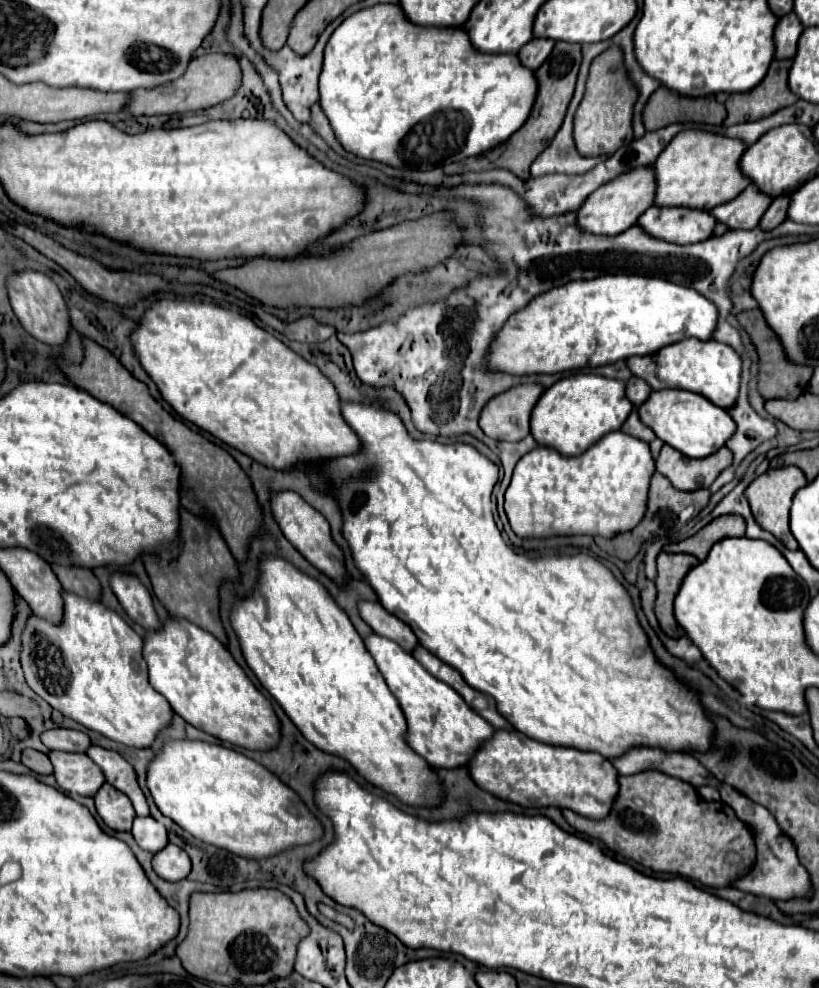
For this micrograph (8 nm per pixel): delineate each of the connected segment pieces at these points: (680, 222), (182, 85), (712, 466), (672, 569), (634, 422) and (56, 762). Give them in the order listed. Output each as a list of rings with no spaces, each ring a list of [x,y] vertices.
[[[649,207],[637,219],[637,227],[665,243],[691,245],[713,235],[715,219],[709,217],[709,211]]]
[[[221,53],[201,55],[201,57],[193,57],[189,61],[185,75],[181,75],[177,81],[169,81],[165,85],[159,85],[157,89],[131,91],[129,101],[125,105],[125,111],[133,117],[197,111],[197,109],[205,109],[209,105],[217,105],[217,103],[229,99],[235,93],[237,85],[239,85],[239,65],[237,65],[235,57],[221,55]]]
[[[663,445],[657,457],[657,471],[665,475],[675,489],[679,491],[697,491],[709,487],[717,475],[729,467],[733,453],[727,447],[721,447],[717,453],[703,459],[689,459],[677,449]]]
[[[659,553],[657,555],[657,599],[655,599],[655,615],[665,635],[681,637],[685,631],[677,625],[673,617],[673,599],[679,591],[679,585],[687,571],[695,567],[699,561],[693,555],[685,553]]]
[[[633,409],[633,411],[631,411],[631,415],[629,415],[629,417],[627,417],[627,421],[623,423],[621,431],[623,431],[623,433],[627,433],[627,435],[633,435],[633,437],[637,437],[637,439],[643,439],[643,441],[647,441],[647,443],[655,439],[655,433],[653,433],[647,425],[643,425],[643,423],[641,423],[637,409]]]
[[[51,751],[49,759],[53,763],[57,785],[67,793],[93,797],[97,789],[105,783],[103,771],[85,753]]]

